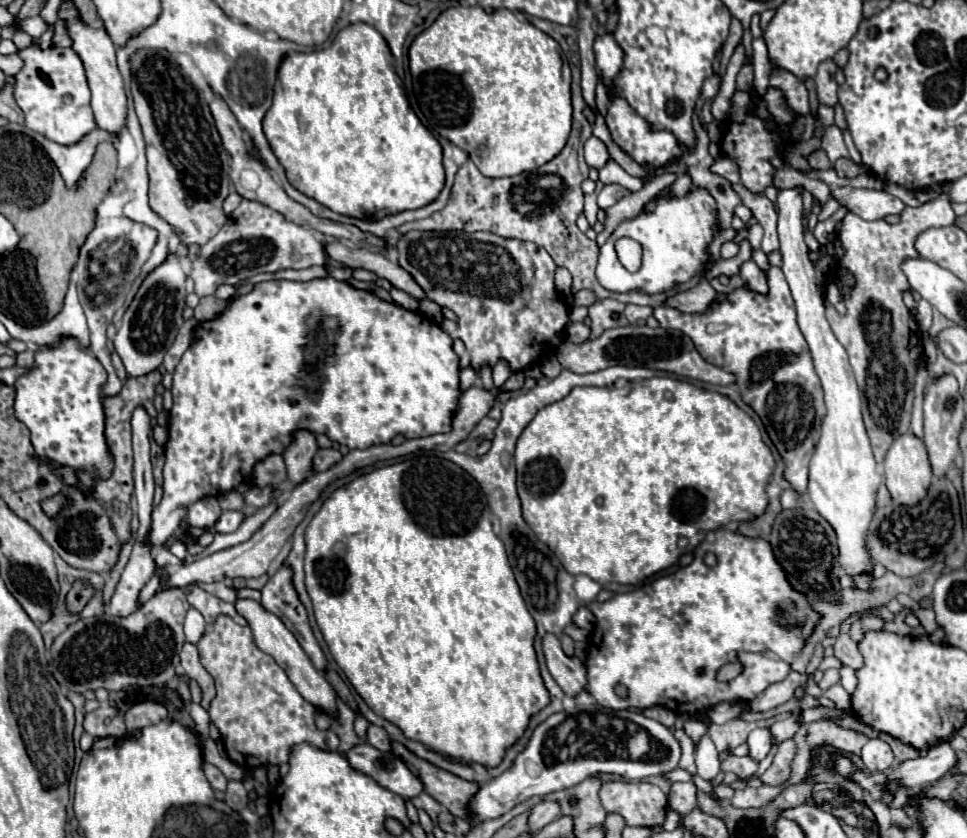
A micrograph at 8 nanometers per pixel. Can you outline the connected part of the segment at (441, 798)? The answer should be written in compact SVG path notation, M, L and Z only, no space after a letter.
M392 742L392 752L410 768L412 774L416 774L422 780L422 784L426 786L426 792L434 800L444 804L454 816L468 818L468 802L478 790L476 782L462 780L442 768L432 766L430 762L418 758L398 742Z

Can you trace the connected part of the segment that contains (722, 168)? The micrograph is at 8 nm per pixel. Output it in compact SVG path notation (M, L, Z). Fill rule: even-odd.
M728 156L724 160L716 160L712 166L712 172L728 178L732 184L740 182L740 172L738 172L738 164L734 164L734 160L730 160Z

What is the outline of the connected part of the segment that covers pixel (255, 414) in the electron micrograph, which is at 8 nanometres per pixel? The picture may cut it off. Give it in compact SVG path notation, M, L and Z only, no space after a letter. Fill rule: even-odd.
M314 278L308 282L292 282L292 280L272 280L254 284L254 290L232 298L220 316L214 320L200 322L194 330L194 342L184 352L180 364L174 370L172 396L174 406L170 410L170 426L168 426L168 442L164 446L166 464L164 464L164 496L162 502L152 512L152 530L148 536L150 544L164 544L170 536L174 536L182 522L186 520L186 508L200 498L220 496L222 492L234 490L238 484L244 484L252 478L254 464L264 460L270 454L284 454L294 440L294 432L298 428L306 428L314 434L326 434L330 440L354 448L368 448L374 444L388 444L394 436L402 434L404 438L422 438L432 434L450 432L450 416L454 416L454 404L458 404L460 390L460 358L452 348L454 340L444 332L436 322L426 318L420 312L412 312L402 308L396 302L380 300L376 294L368 290L358 290L348 282L336 278Z

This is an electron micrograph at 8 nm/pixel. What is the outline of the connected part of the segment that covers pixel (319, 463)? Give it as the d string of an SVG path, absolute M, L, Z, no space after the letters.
M334 448L318 450L318 454L314 456L314 470L324 472L326 468L332 468L334 464L338 464L338 460L342 460L342 454L338 450L334 450Z

